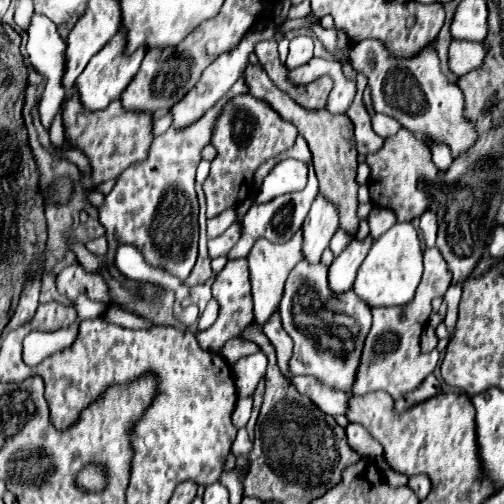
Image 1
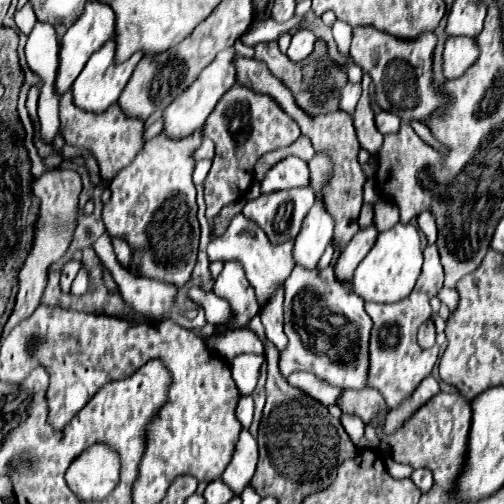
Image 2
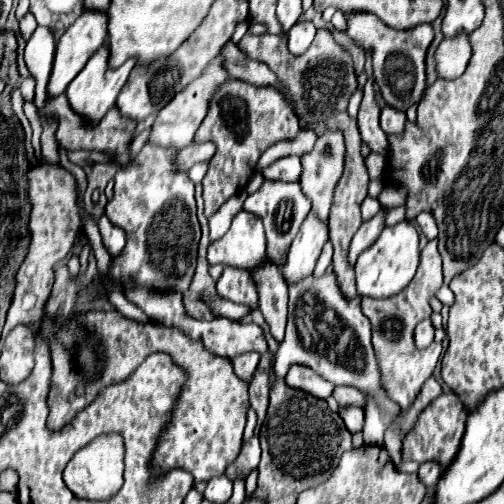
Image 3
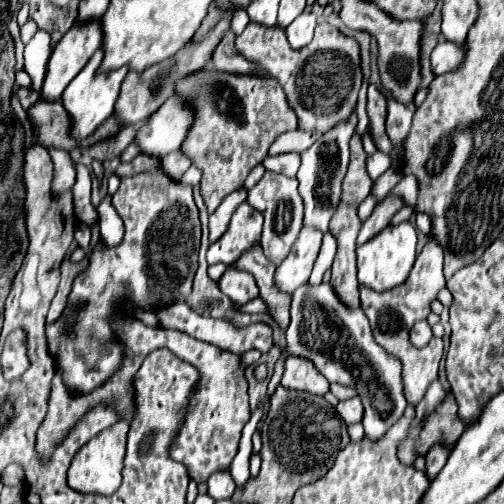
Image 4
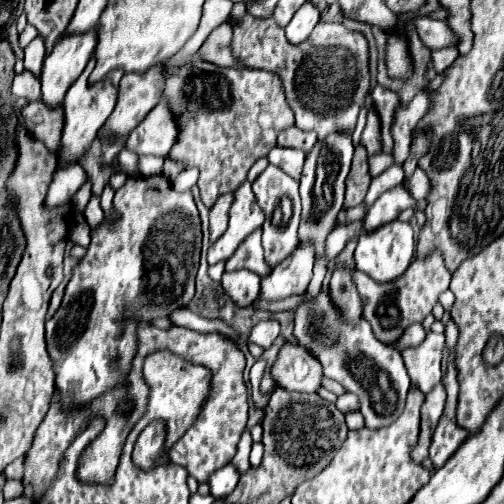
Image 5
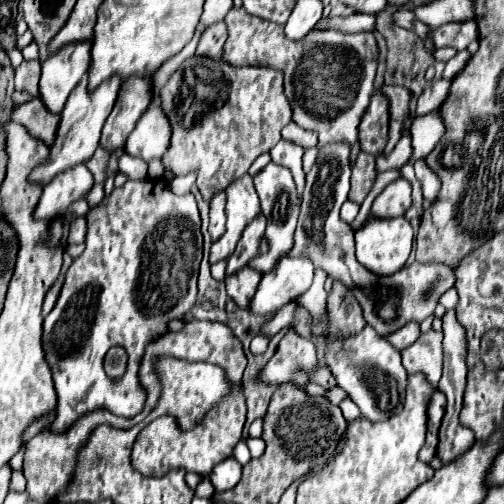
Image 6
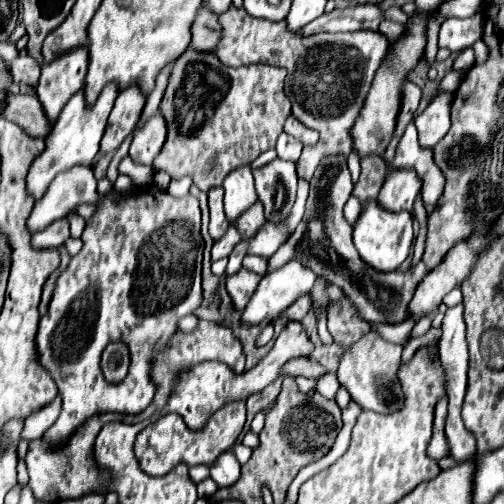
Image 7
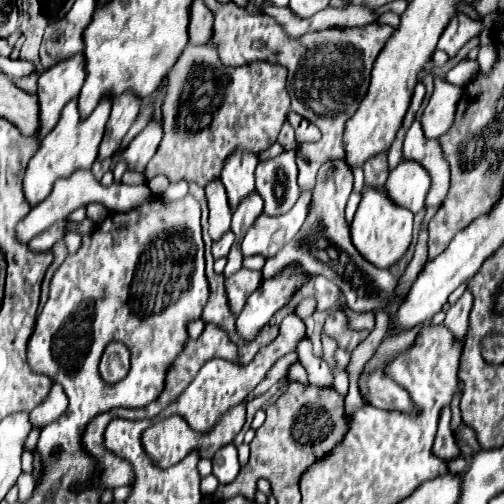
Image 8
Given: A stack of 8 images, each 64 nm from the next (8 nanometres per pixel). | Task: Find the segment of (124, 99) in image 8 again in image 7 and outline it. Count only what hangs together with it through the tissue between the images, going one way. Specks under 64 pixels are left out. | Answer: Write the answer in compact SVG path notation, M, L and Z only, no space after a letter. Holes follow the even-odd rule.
M126 88L124 92L118 94L116 104L114 104L110 118L108 118L106 132L104 132L102 142L100 142L102 154L114 152L122 144L122 140L136 126L144 102L146 102L146 98L140 96L140 92L136 92L136 88Z

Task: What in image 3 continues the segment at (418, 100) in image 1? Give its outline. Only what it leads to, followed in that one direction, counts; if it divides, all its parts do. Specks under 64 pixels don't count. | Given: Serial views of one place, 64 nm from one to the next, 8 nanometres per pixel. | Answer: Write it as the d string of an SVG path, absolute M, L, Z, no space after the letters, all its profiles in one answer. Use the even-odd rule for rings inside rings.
M346 12L344 14L348 24L348 34L364 48L372 50L372 62L374 62L374 76L376 84L380 86L380 92L386 100L386 104L408 110L408 106L420 102L424 88L426 88L426 50L434 38L430 24L418 24L408 30L396 30L386 26L378 16L368 12Z

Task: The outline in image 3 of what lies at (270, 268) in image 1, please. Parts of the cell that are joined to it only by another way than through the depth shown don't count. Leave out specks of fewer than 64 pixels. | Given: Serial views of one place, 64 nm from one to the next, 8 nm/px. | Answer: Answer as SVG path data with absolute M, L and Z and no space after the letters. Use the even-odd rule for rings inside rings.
M246 210L234 216L230 230L208 248L210 264L224 264L236 268L254 268L266 260L266 240L262 220Z

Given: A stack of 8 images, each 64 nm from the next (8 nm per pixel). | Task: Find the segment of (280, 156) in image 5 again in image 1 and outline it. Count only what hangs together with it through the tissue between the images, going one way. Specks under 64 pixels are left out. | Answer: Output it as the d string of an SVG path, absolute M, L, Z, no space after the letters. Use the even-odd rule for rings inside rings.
M286 158L278 162L272 168L272 172L264 178L256 202L268 202L280 194L302 190L306 182L308 182L308 164L296 158Z

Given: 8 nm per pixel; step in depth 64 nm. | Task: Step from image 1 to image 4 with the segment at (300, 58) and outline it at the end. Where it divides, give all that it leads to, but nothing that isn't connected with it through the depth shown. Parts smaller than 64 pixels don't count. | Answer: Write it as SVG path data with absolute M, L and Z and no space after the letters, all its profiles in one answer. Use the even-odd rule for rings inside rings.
M304 10L290 26L286 26L286 36L292 48L304 48L310 44L316 28L316 16L310 10Z

